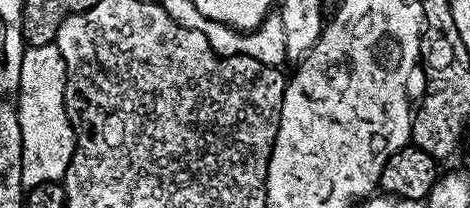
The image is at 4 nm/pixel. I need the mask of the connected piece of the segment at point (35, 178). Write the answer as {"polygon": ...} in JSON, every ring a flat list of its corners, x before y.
{"polygon":[[54,42,45,46,24,47,19,79,19,125,21,126,21,183,24,189,62,181,75,153,76,125,67,116,63,95,67,67]]}

